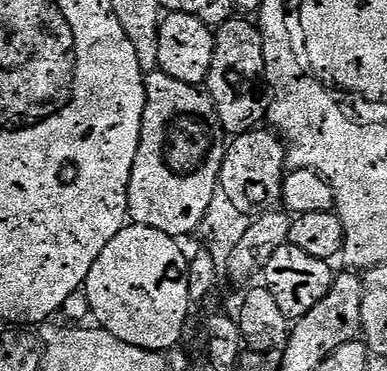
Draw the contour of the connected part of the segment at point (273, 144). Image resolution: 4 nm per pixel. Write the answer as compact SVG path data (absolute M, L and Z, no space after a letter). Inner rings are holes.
M257 129L235 136L225 152L218 184L221 194L241 213L251 217L269 210L281 200L286 176L287 146L275 132L264 130Z

